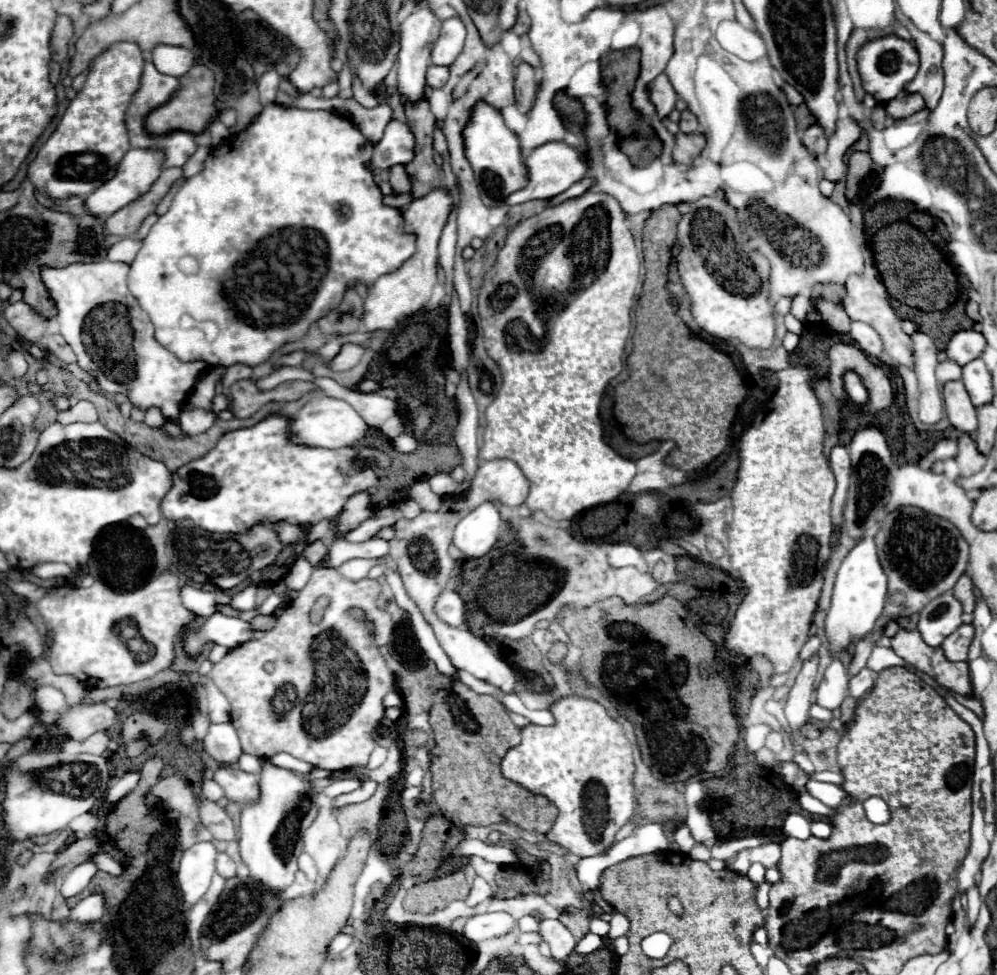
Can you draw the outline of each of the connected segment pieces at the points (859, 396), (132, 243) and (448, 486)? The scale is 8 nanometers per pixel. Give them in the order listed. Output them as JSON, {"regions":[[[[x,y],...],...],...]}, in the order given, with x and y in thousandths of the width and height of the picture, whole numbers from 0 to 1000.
{"regions":[[[[848,383],[848,403],[850,403],[850,409],[856,413],[856,415],[868,415],[872,411],[872,405],[870,405],[870,399],[868,395],[864,393],[862,385],[860,383]]],[[[123,245],[119,249],[115,249],[109,259],[107,259],[107,266],[109,268],[123,268],[123,270],[133,270],[137,257],[141,255],[141,247],[137,245]]],[[[440,485],[440,487],[432,489],[432,491],[430,491],[430,497],[432,497],[432,502],[434,502],[438,508],[442,508],[442,510],[452,508],[452,506],[456,504],[456,499],[458,499],[458,495],[454,495],[454,491],[452,491],[450,487],[446,487],[446,485]]]]}

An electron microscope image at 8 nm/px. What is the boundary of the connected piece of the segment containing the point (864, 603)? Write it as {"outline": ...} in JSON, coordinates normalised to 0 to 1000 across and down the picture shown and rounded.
{"outline":[[[868,551],[846,573],[840,586],[836,616],[834,616],[834,625],[829,629],[829,639],[827,639],[827,653],[834,662],[834,668],[842,670],[846,664],[850,664],[850,659],[858,651],[872,649],[886,627],[888,614],[890,614],[890,590],[880,571],[878,551]]]}

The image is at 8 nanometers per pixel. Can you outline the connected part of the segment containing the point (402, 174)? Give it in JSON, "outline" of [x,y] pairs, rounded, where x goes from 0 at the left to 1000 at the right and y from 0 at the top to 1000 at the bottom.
{"outline":[[[396,169],[390,173],[390,188],[394,190],[396,198],[408,198],[412,196],[412,182],[406,175],[404,169]]]}

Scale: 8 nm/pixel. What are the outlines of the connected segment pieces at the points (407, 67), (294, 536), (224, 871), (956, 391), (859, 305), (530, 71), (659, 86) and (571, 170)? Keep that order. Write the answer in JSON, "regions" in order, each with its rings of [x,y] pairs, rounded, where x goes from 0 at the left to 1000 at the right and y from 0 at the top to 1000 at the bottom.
{"regions":[[[[420,1],[410,13],[410,17],[402,24],[402,52],[398,58],[398,71],[400,71],[398,81],[400,81],[400,93],[402,93],[404,106],[420,104],[424,99],[426,73],[432,67],[432,50],[434,50],[434,44],[438,42],[440,30],[442,30],[442,19],[434,13],[428,1]]],[[[274,536],[276,545],[280,547],[280,553],[284,557],[298,557],[306,551],[306,545],[298,538],[290,538],[290,536]]],[[[218,875],[218,895],[226,902],[232,902],[238,897],[238,885],[228,875]]],[[[964,389],[950,391],[946,395],[946,407],[948,407],[948,419],[954,436],[968,444],[976,444],[980,440],[980,426],[966,391]]],[[[856,282],[856,284],[850,286],[850,303],[846,307],[846,317],[848,317],[848,321],[856,329],[872,331],[886,346],[888,360],[890,360],[890,364],[894,366],[894,370],[898,374],[908,374],[912,378],[918,378],[918,364],[916,364],[916,350],[914,350],[914,346],[906,339],[904,327],[898,323],[898,319],[894,317],[892,309],[886,307],[886,305],[882,305],[876,298],[876,290],[872,288],[870,282]]],[[[521,65],[519,69],[519,81],[517,81],[517,102],[519,102],[519,112],[523,116],[529,116],[535,110],[539,95],[539,83],[537,83],[537,69],[531,65]]],[[[663,75],[655,85],[653,85],[653,104],[661,112],[663,120],[669,120],[679,106],[679,95],[667,75]]],[[[557,145],[557,147],[547,147],[543,151],[539,151],[527,165],[529,173],[531,173],[531,188],[527,194],[523,194],[521,198],[515,198],[513,202],[509,202],[509,210],[521,210],[533,204],[553,204],[565,196],[569,196],[575,188],[583,186],[589,182],[591,171],[589,171],[589,163],[587,159],[575,151],[569,149],[565,145]]]]}

